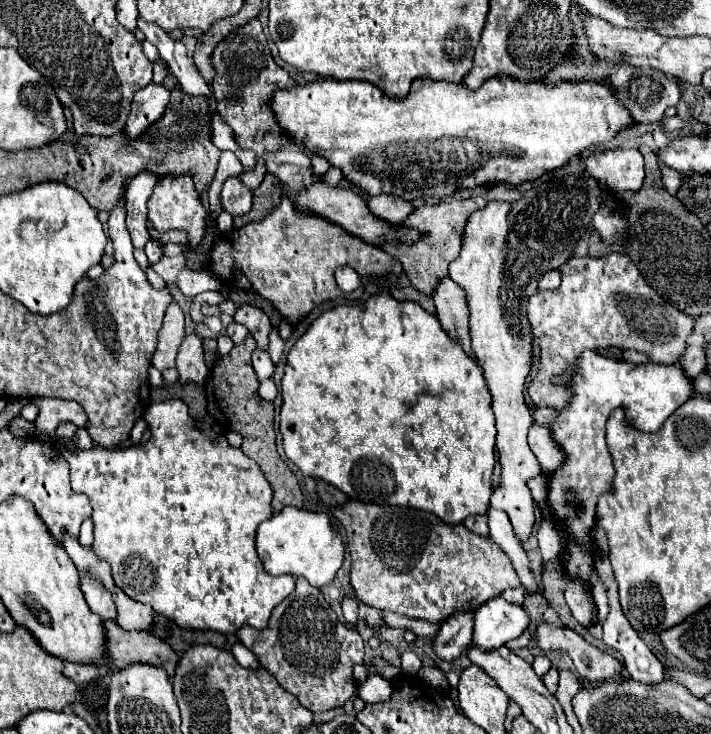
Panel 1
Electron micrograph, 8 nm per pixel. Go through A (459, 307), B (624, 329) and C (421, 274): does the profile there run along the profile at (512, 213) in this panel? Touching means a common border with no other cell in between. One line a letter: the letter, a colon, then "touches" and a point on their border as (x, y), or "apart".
A: touches (468, 312)
B: touches (527, 313)
C: touches (463, 236)

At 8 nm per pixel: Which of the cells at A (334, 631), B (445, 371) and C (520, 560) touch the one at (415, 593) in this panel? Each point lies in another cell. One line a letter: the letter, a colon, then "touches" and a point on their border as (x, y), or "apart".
A: apart
B: touches (407, 506)
C: touches (508, 556)

